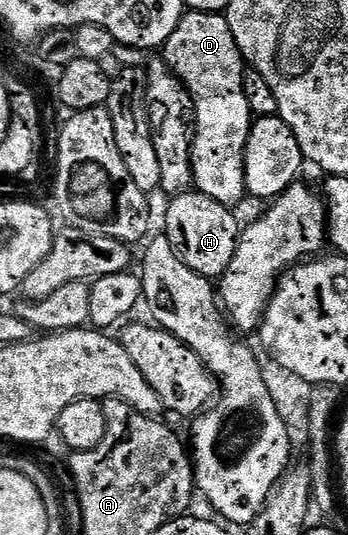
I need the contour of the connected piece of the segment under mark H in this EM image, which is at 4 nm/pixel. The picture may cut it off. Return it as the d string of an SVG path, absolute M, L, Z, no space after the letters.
M198 191L179 193L166 202L167 218L163 225L168 243L178 257L193 271L202 277L222 278L223 273L233 263L233 255L237 251L241 224L234 217L228 206L217 203L217 199L209 199L209 195Z

